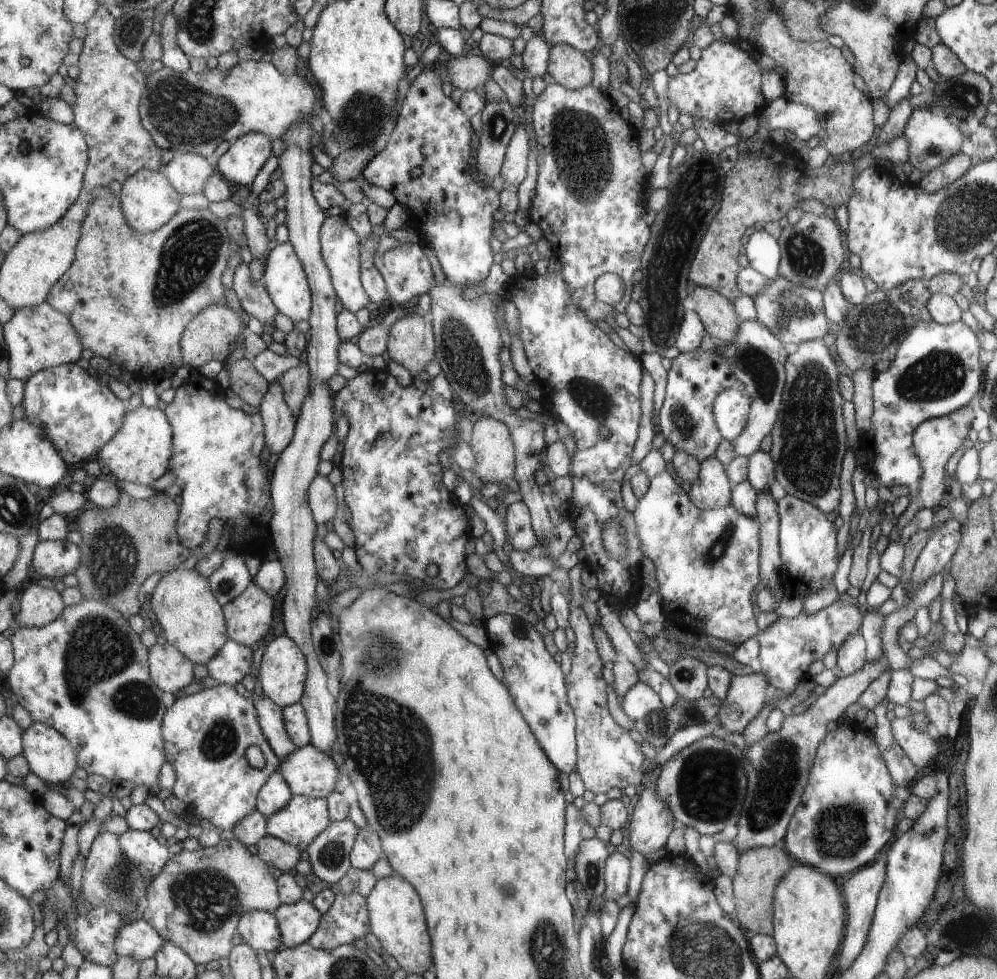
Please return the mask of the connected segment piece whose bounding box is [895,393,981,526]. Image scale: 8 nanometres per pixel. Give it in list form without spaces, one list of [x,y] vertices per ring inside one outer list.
[[[976,393],[975,398],[971,398],[971,402],[967,406],[953,413],[945,414],[945,416],[935,417],[924,421],[914,430],[913,446],[915,455],[918,458],[919,466],[922,466],[922,474],[916,483],[916,493],[910,496],[910,503],[906,510],[895,521],[904,526],[919,510],[923,508],[931,509],[937,506],[937,502],[941,500],[941,492],[945,492],[945,462],[949,460],[949,456],[961,446],[961,442],[965,440],[971,420],[973,420],[973,408],[971,404],[980,405],[981,393]]]

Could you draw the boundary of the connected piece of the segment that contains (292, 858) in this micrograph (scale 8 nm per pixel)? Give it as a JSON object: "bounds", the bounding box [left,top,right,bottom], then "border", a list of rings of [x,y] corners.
{"bounds":[257,835,306,872],"border":[[[267,835],[257,844],[257,854],[271,869],[285,872],[294,870],[295,866],[306,856],[297,845],[285,842],[283,839]]]}

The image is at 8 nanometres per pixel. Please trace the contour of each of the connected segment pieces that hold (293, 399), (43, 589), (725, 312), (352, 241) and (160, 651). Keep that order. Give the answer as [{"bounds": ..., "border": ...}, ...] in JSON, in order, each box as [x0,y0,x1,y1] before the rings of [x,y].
[{"bounds":[278,362,311,418],"border":[[[308,362],[300,363],[298,367],[291,368],[281,376],[278,381],[284,388],[287,404],[296,414],[297,418],[302,413],[303,403],[310,396],[311,372]]]},{"bounds":[14,582,66,627],"border":[[[48,582],[34,583],[21,592],[20,611],[14,619],[17,626],[42,627],[57,621],[66,609],[62,593]]]},{"bounds":[688,285,739,342],"border":[[[691,285],[688,294],[695,304],[693,311],[697,314],[704,332],[709,334],[714,342],[731,342],[737,334],[739,318],[729,300],[703,286]]]},{"bounds":[321,214,371,314],"border":[[[344,214],[328,216],[321,232],[322,254],[329,270],[331,270],[333,286],[343,308],[355,314],[359,309],[371,302],[362,282],[362,240],[351,228]]]},{"bounds":[150,642,195,694],"border":[[[169,642],[156,644],[150,650],[151,676],[165,692],[177,694],[194,682],[193,666],[195,663]]]}]

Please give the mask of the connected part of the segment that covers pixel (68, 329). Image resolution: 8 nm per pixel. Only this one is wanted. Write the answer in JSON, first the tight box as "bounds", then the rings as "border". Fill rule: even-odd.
{"bounds":[4,301,83,381],"border":[[[49,301],[33,306],[33,308],[20,308],[16,311],[10,321],[4,325],[4,335],[9,350],[9,376],[11,379],[23,379],[28,381],[31,376],[40,370],[64,364],[75,364],[79,358],[83,357],[83,344],[74,324],[71,320],[55,310]]]}

